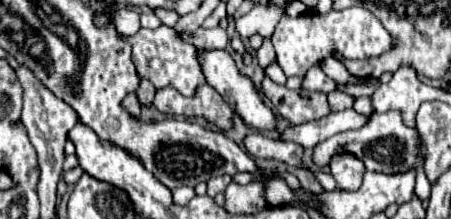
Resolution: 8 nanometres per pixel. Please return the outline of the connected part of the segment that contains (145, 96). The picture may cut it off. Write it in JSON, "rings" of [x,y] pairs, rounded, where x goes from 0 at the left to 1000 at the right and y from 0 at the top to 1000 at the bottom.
{"rings":[[[313,356],[313,384],[308,384],[308,402],[304,402],[299,429],[304,429],[313,484],[335,484],[339,438],[344,438],[344,402],[335,393],[335,374],[326,374],[322,356]]]}

